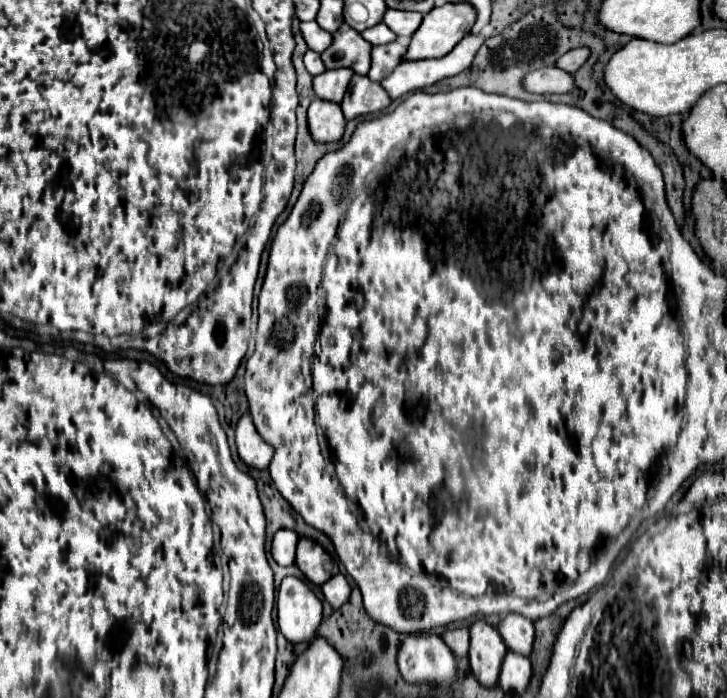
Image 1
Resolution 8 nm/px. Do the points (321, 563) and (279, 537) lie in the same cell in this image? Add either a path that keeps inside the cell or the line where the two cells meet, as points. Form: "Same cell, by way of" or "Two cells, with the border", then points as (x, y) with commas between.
Two cells, with the border (295, 564), (296, 548), (298, 545), (299, 537)

